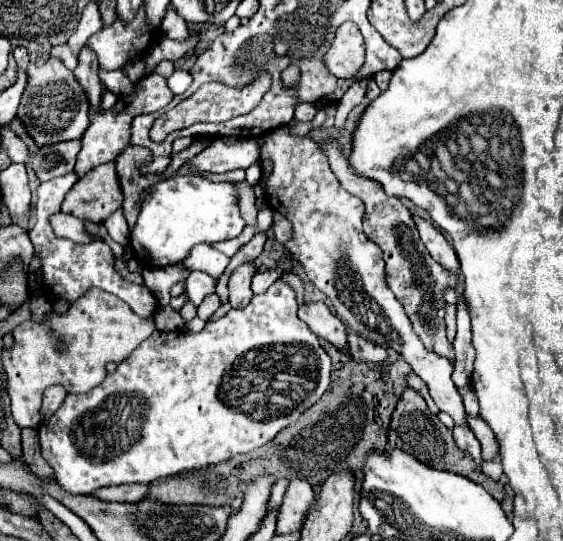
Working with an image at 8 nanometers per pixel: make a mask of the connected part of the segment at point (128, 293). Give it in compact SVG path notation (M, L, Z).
M69 172L67 176L61 178L53 178L49 182L43 182L39 188L39 198L37 198L37 224L33 226L33 230L29 232L31 242L41 258L43 264L43 286L45 290L55 296L55 298L65 298L65 300L77 300L87 290L93 286L98 286L101 290L115 294L117 298L121 298L125 304L131 306L131 310L141 316L141 318L155 318L157 312L157 302L151 296L151 290L145 284L133 284L127 282L117 270L115 270L115 256L111 252L111 248L105 242L89 242L89 244L75 244L71 240L65 238L57 238L53 234L53 228L49 224L49 212L59 212L61 210L61 202L65 198L65 194L71 190L71 186L79 180L79 176L75 172Z

